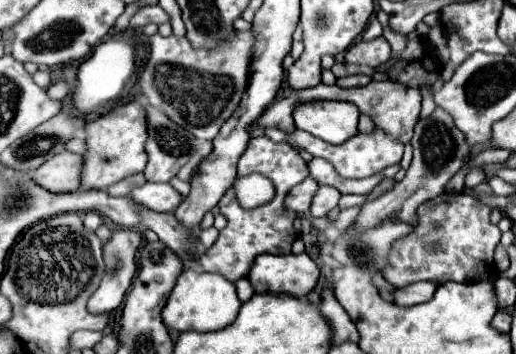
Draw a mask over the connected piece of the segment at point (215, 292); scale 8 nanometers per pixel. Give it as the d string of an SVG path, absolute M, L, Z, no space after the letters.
M186 269L172 293L168 295L168 301L162 309L162 321L168 329L176 329L180 333L184 331L220 331L228 327L240 309L240 299L236 295L234 283L228 283L224 277L216 273L196 273L192 269Z

